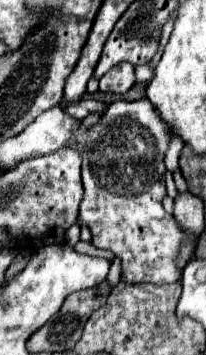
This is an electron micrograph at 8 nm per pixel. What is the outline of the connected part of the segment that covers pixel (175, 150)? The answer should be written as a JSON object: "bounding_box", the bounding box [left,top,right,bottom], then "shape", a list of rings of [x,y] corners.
{"bounding_box":[166,135,184,173],"shape":[[[172,135],[170,149],[168,149],[168,153],[166,153],[166,169],[168,169],[170,173],[174,173],[174,171],[180,169],[180,167],[178,167],[178,157],[180,157],[182,147],[184,147],[184,143],[180,143],[180,139],[178,139],[176,135]]]}

